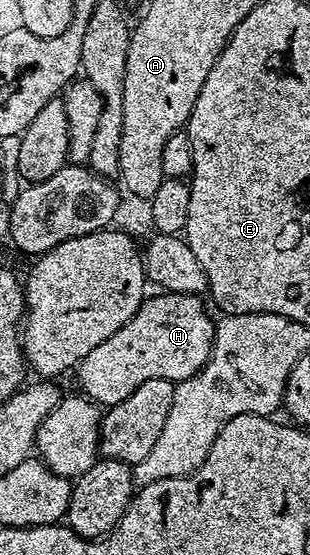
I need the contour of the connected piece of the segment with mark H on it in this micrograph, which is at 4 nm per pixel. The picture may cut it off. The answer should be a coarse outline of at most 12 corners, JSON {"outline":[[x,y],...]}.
{"outline":[[156,293],[76,367],[109,407],[148,379],[205,367],[215,322],[190,293]]}

